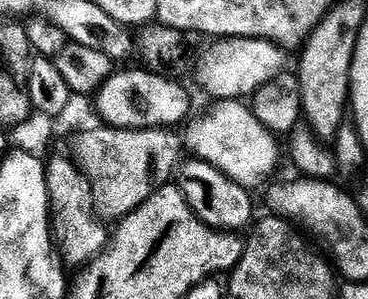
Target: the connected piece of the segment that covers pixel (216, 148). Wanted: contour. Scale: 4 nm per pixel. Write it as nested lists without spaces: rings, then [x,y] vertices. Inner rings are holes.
[[[222,100],[207,115],[197,119],[187,133],[187,146],[196,159],[204,160],[243,188],[255,190],[277,164],[278,139],[244,101]]]

